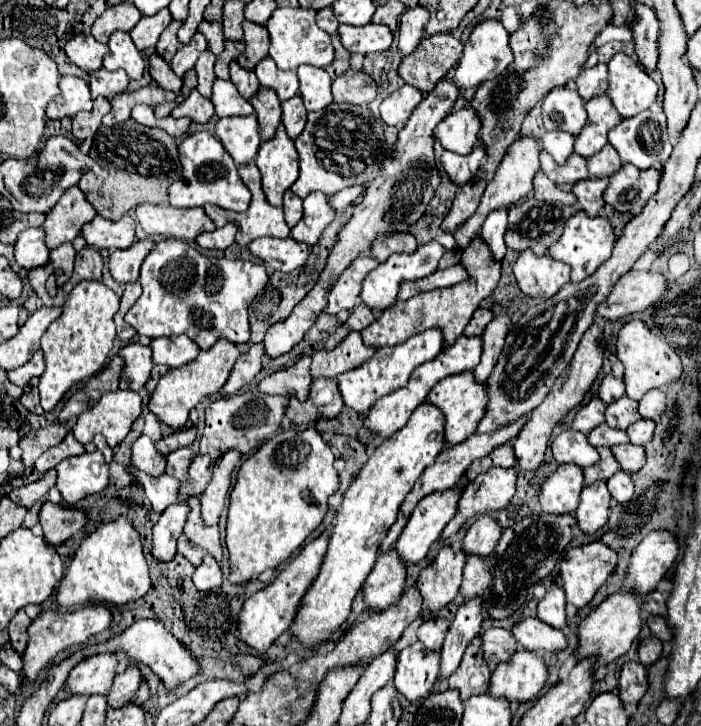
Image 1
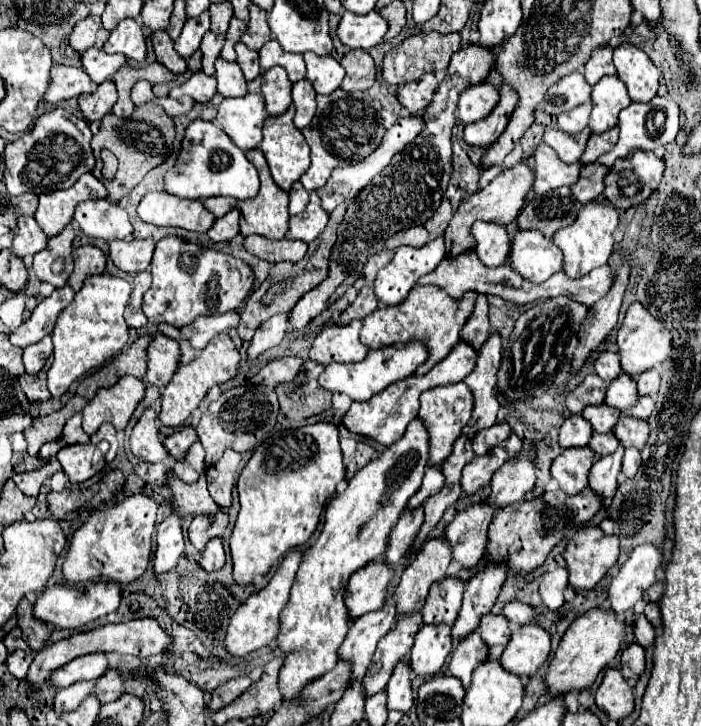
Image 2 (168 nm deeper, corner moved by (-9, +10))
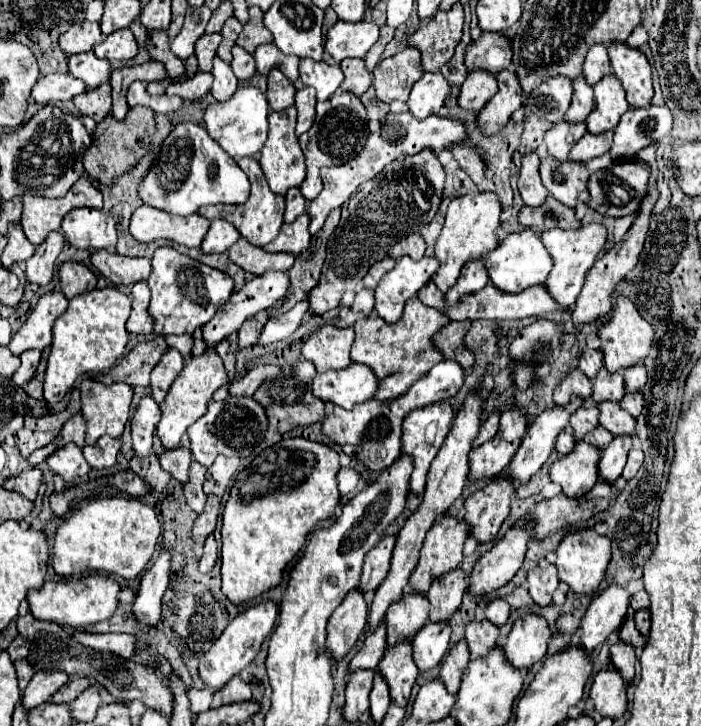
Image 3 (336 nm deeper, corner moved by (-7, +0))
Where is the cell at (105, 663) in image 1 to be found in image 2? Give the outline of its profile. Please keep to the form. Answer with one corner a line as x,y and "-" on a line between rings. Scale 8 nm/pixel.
87,654
57,668
49,676
49,682
55,688
63,688
75,684
75,680
97,680
99,676
103,676
103,672
107,672
107,668
109,664
105,654

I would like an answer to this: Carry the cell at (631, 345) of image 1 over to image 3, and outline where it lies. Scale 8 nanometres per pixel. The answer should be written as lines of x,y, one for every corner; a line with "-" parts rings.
619,296
615,306
613,306
613,314
611,320
601,326
599,330
599,338
603,342
603,356
605,356
605,368
609,372
619,372
619,370
627,370
631,366
637,366
639,362
643,362
643,358
647,358
649,350
653,348
653,340
655,340
655,330
651,328
649,322
645,322
641,318
641,314
637,312
637,308
633,306
633,302
625,296

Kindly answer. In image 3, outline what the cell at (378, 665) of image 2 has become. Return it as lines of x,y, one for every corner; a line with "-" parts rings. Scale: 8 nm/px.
403,594
399,604
393,604
385,616
387,622
387,646
413,638
429,616
429,600
421,594

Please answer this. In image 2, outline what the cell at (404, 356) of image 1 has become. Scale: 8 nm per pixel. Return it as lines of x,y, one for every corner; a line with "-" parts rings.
409,342
409,344
395,344
389,348
379,348
379,350
369,350
367,356
361,362
353,364
329,364
325,366
323,374
319,376
319,384
329,390
329,392
341,392
347,394
351,400
365,402
373,394
385,390
389,384
403,380
415,372
419,364
427,360
427,348
421,342

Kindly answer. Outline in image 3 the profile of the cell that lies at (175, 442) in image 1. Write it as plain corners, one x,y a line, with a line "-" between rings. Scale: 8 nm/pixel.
179,446
179,448
173,448
173,450
165,450
159,456
159,460
161,460
161,468
165,472
169,472
175,480
179,480
181,484
187,482
187,478
189,478
187,476
189,474
189,464
193,460
193,454
191,454
189,448

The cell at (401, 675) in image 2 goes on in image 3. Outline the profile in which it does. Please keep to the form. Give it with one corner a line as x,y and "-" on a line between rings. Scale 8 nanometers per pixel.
401,642
395,648
389,648
377,666
377,674
381,674
381,678
385,678
389,684
391,700
405,708
411,696
411,688
419,676
411,656
411,642

